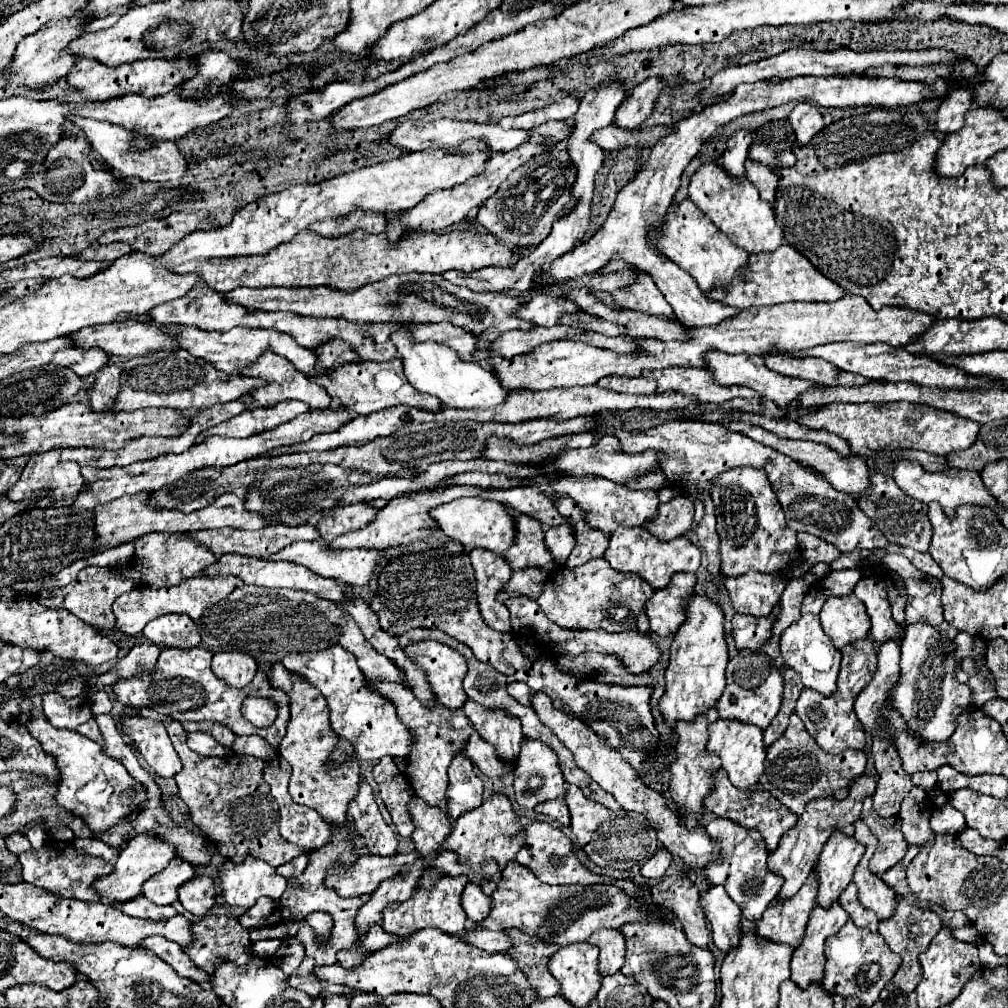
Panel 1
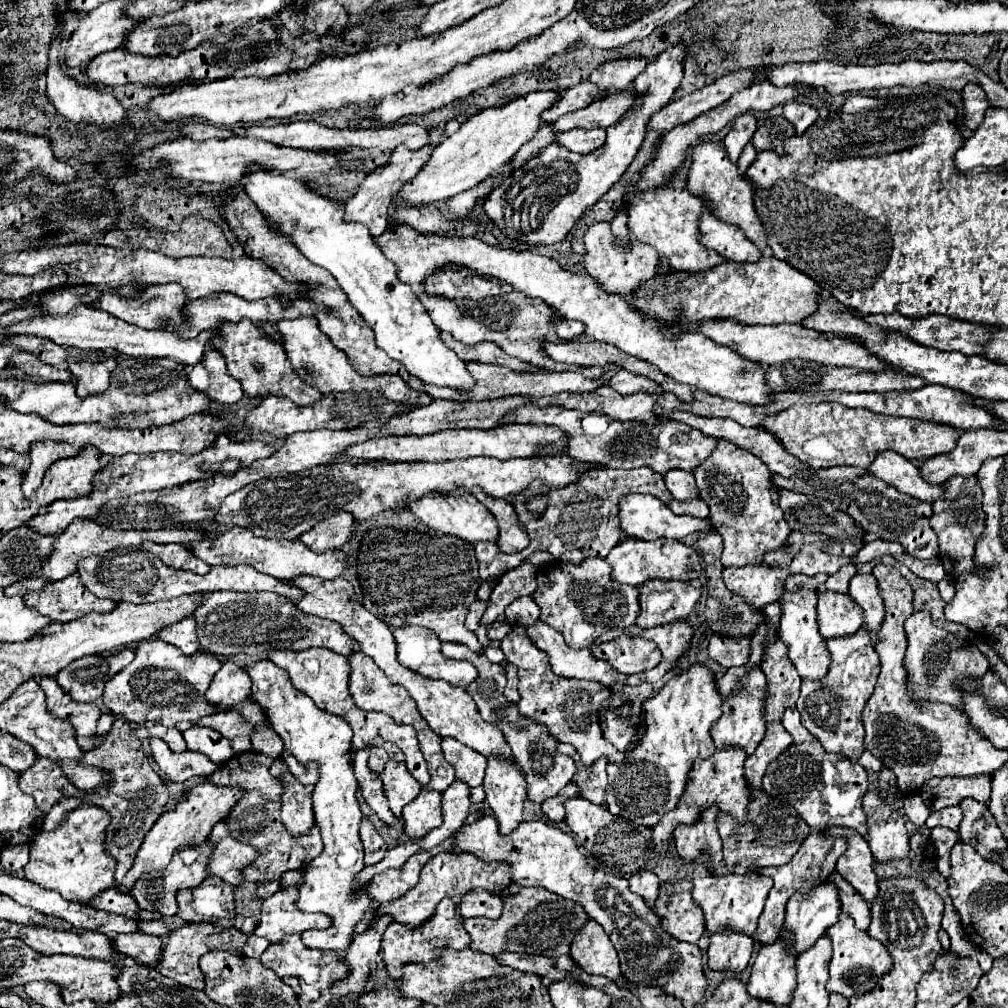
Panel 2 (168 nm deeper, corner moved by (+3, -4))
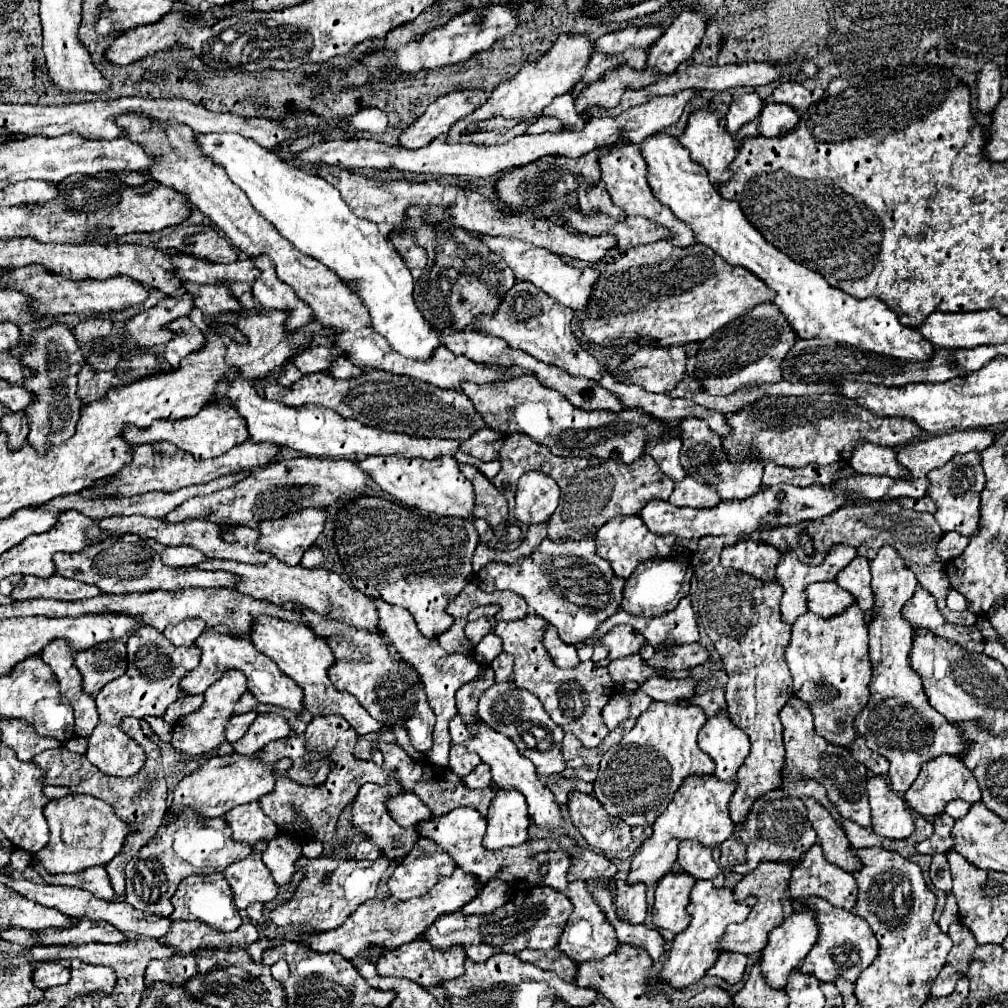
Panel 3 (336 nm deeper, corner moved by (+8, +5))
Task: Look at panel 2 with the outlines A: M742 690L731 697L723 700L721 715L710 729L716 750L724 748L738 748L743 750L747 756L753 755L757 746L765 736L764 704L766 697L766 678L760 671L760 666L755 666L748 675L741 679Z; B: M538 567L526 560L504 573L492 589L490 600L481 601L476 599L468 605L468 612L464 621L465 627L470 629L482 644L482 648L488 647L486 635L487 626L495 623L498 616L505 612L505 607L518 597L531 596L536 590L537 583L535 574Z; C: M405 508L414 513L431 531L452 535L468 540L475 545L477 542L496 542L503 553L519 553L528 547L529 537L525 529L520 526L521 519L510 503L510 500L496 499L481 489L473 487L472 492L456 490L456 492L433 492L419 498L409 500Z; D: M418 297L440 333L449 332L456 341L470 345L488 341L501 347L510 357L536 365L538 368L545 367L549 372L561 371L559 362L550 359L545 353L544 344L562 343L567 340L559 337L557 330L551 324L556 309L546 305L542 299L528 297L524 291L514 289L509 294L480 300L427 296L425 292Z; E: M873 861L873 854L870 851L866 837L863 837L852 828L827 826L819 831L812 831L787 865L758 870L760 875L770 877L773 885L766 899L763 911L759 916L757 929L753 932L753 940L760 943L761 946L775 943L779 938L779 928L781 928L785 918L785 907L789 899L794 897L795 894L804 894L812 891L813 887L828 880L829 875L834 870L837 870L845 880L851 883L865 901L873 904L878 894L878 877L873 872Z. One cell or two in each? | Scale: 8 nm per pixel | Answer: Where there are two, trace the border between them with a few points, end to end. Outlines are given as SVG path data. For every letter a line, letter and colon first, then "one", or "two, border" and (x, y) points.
A: one
B: two, border (490, 600), (478, 621), (485, 628)
C: two, border (470, 493), (494, 517), (498, 530), (496, 542)
D: one
E: two, border (819, 830), (821, 833), (842, 837), (845, 840), (845, 849), (836, 859), (836, 869)

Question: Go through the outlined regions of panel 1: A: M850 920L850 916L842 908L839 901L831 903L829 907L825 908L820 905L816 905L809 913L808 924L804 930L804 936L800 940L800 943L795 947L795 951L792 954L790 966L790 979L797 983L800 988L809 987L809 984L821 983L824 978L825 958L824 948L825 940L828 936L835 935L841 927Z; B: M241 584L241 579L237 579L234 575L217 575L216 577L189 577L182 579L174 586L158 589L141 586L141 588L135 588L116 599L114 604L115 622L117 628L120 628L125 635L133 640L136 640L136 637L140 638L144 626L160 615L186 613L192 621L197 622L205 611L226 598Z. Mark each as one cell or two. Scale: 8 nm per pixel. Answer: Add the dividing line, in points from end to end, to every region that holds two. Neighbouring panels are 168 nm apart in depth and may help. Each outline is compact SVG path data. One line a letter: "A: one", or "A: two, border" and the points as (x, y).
A: one
B: one

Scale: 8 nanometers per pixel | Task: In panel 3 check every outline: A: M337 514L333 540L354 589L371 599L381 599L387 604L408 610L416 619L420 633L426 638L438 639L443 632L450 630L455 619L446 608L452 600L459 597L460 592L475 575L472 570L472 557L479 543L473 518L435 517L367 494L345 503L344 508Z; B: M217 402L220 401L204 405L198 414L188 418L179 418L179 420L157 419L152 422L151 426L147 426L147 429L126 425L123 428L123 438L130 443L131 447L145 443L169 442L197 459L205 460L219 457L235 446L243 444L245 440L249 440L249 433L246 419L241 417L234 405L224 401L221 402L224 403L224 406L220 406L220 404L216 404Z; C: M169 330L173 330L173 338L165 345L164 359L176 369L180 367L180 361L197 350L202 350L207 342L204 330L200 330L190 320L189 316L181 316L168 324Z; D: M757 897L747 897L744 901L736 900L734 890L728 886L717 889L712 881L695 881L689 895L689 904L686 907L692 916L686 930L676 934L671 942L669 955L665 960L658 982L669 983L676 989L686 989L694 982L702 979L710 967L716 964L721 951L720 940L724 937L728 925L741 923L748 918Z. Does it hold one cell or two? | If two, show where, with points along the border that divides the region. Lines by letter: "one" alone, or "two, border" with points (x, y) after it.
A: one
B: one
C: one
D: one

